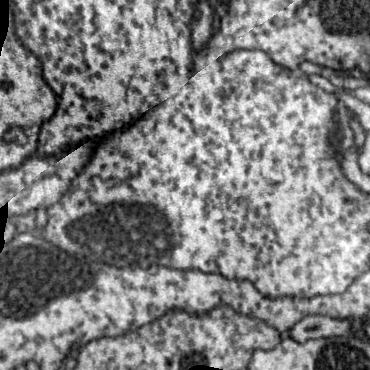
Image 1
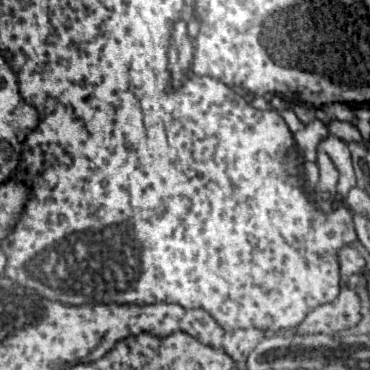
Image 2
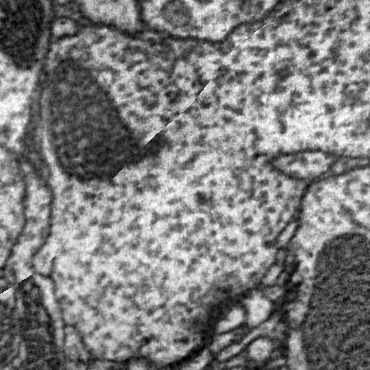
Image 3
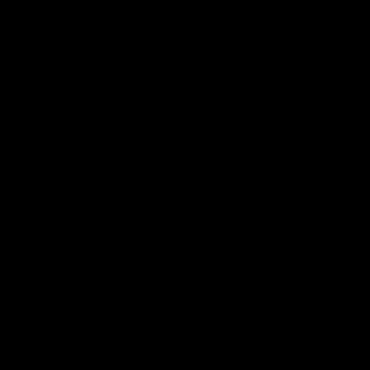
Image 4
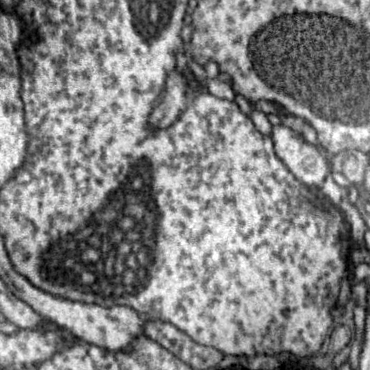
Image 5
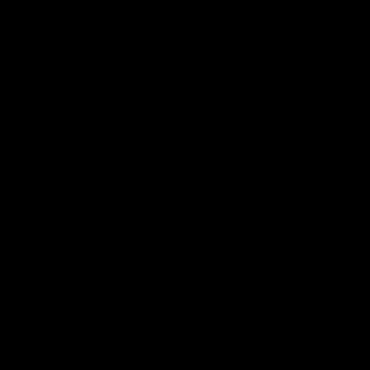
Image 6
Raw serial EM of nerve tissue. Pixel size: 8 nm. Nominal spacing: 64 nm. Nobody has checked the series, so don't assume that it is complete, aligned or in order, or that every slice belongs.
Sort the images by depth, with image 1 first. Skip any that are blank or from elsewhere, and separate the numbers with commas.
1, 2, 3, 5

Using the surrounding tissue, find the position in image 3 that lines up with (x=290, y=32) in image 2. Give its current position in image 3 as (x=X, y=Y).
(x=354, y=267)

